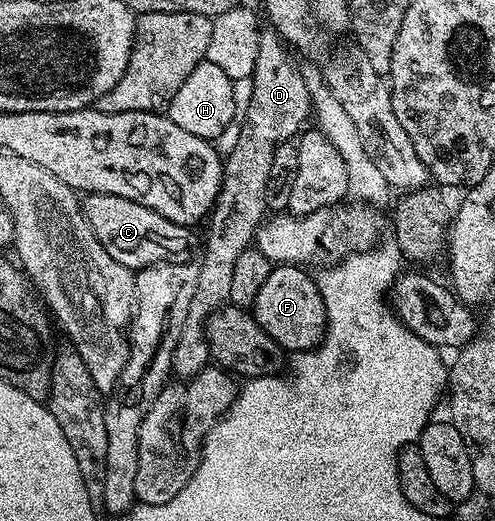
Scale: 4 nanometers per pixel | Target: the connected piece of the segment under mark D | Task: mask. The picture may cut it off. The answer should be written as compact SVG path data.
M262 31L256 65L250 78L252 95L246 117L229 155L225 156L222 188L205 224L206 252L198 263L200 277L196 293L188 315L184 317L180 337L173 344L174 371L178 374L175 376L182 381L194 378L211 362L210 346L206 340L206 318L229 300L236 257L251 246L258 228L267 218L266 190L275 149L299 134L298 129L312 111L311 88L308 89L303 75L287 52L287 46L276 31Z

